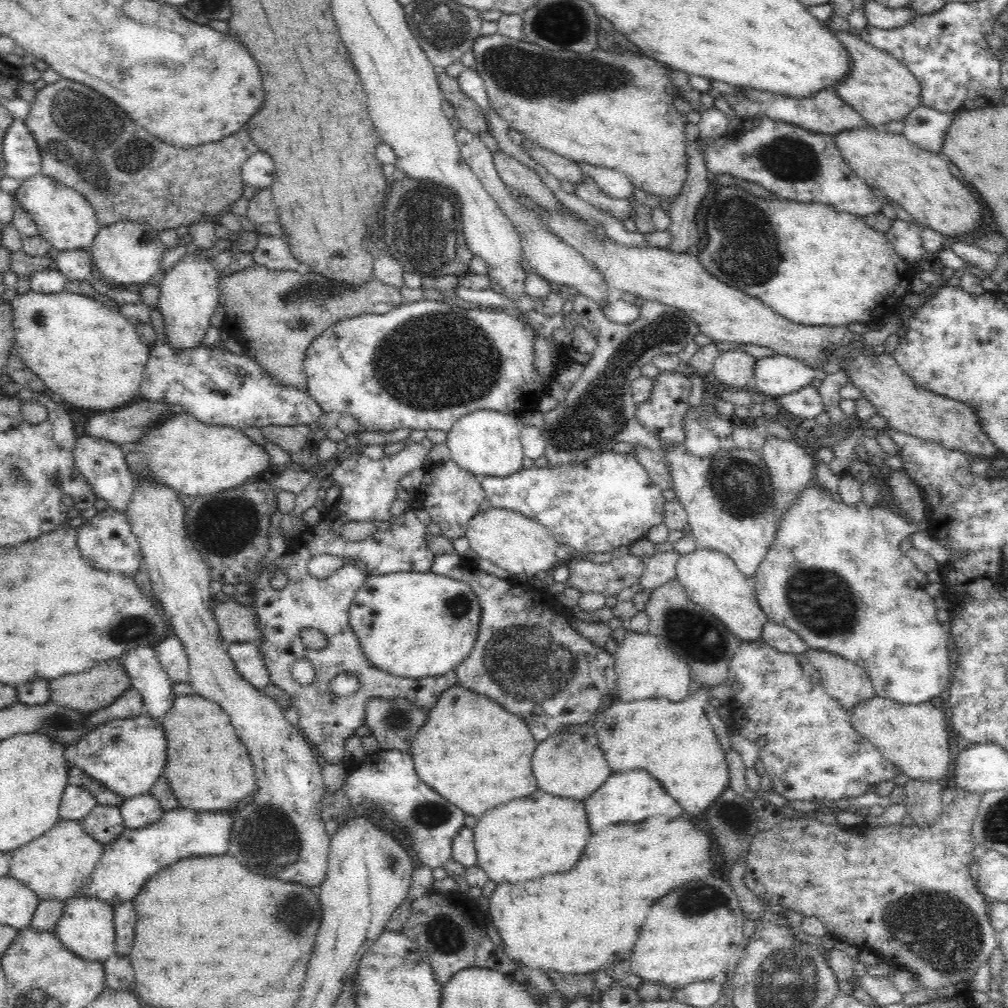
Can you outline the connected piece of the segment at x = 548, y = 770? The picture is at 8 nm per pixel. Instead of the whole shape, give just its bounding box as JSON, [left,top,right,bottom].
[531,724,610,801]

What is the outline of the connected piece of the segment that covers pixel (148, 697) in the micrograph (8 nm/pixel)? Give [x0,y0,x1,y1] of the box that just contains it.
[118,644,176,719]

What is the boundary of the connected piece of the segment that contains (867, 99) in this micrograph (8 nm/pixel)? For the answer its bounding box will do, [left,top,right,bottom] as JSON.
[832,31,920,127]

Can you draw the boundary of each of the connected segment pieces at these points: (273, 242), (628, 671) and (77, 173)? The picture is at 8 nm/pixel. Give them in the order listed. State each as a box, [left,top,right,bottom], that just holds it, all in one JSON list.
[[251,234,301,271],[614,630,692,702],[23,78,256,230]]

